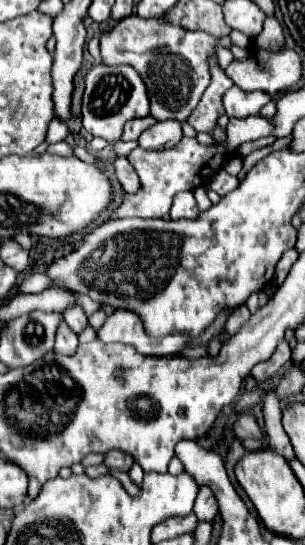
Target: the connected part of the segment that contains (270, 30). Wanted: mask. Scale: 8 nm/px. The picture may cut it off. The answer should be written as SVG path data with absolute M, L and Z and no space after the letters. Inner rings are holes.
M265 16L263 22L263 32L257 36L255 40L259 46L267 46L267 48L277 48L279 44L283 44L283 28L281 24L275 20L275 16Z

